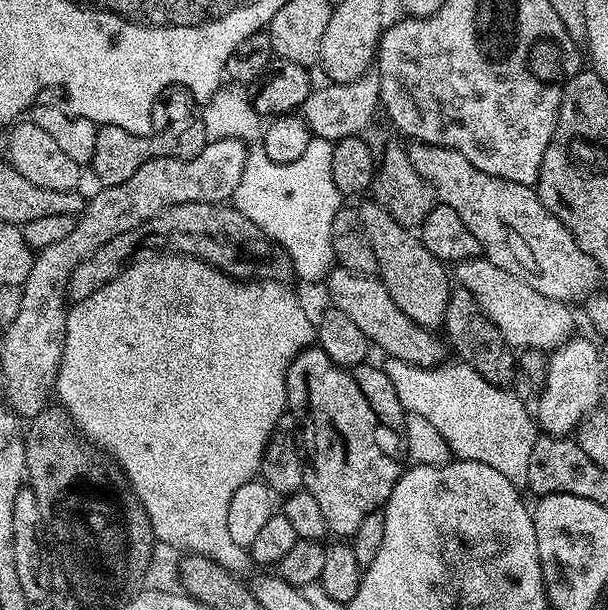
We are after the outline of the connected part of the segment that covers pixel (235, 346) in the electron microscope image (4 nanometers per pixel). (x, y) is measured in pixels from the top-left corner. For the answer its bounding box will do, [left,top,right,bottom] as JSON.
[54,254,316,574]

